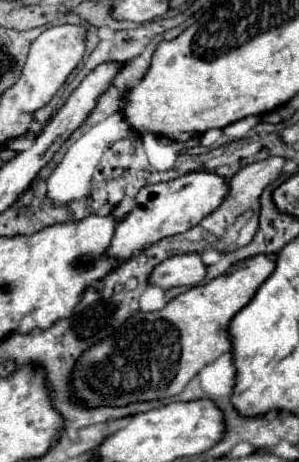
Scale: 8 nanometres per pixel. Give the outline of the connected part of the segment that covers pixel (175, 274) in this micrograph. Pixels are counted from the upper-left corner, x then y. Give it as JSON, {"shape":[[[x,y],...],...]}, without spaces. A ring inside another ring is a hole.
{"shape":[[[183,254],[171,256],[151,272],[151,284],[159,288],[173,286],[197,286],[203,282],[207,274],[207,266],[201,260],[201,254]]]}

